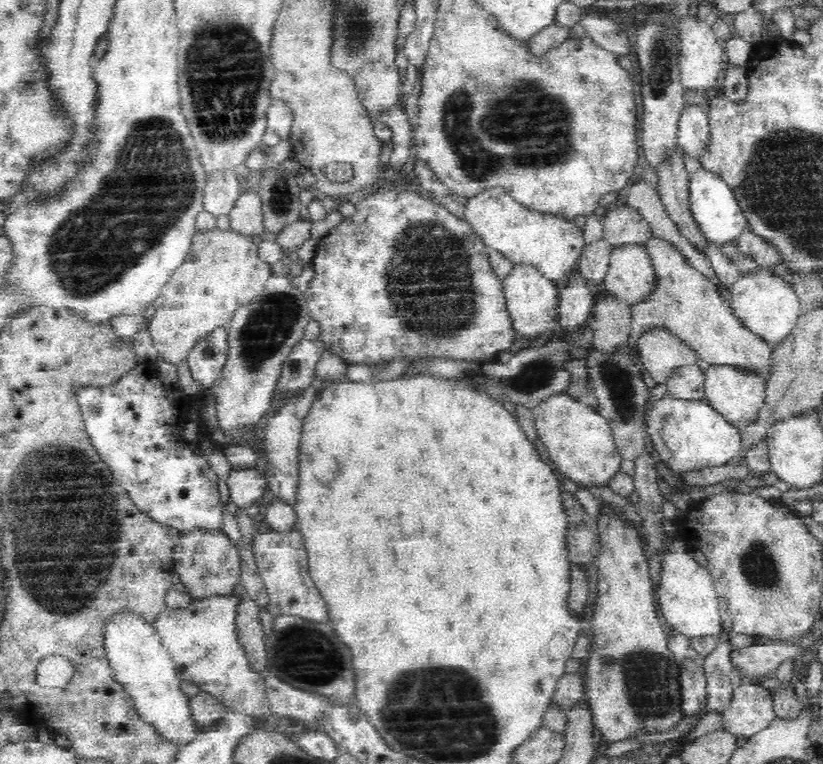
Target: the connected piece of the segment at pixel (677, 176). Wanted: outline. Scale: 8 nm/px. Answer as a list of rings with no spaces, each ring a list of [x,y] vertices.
[[[677,151],[670,161],[663,162],[663,165],[659,166],[654,187],[670,220],[676,223],[680,236],[692,242],[692,246],[698,252],[707,255],[714,245],[695,222],[691,213],[688,198],[688,172],[684,167],[680,151]]]

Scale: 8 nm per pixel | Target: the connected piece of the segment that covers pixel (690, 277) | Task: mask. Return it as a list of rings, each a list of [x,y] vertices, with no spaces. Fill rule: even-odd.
[[[650,232],[641,244],[652,263],[653,282],[644,298],[630,304],[631,333],[627,340],[630,352],[639,355],[637,346],[641,333],[662,326],[691,346],[699,358],[709,364],[739,363],[740,366],[754,366],[767,376],[769,344],[744,328],[742,321],[730,310],[729,301],[722,299],[717,286],[690,266],[672,242],[657,238]]]

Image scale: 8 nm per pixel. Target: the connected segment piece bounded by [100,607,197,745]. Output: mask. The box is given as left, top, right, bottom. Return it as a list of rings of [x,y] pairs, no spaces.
[[[121,607],[104,616],[100,632],[110,674],[122,685],[122,692],[126,692],[134,701],[140,718],[151,723],[160,734],[177,740],[179,744],[188,744],[197,733],[190,719],[189,700],[180,691],[181,680],[176,676],[168,650],[162,645],[152,623],[139,610]]]

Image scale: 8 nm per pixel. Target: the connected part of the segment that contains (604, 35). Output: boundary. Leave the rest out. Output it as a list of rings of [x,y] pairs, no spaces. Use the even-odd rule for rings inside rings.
[[[588,13],[580,23],[586,27],[588,36],[598,46],[616,53],[618,57],[635,57],[634,48],[630,45],[631,31],[624,31],[614,20],[599,19],[598,14]]]

